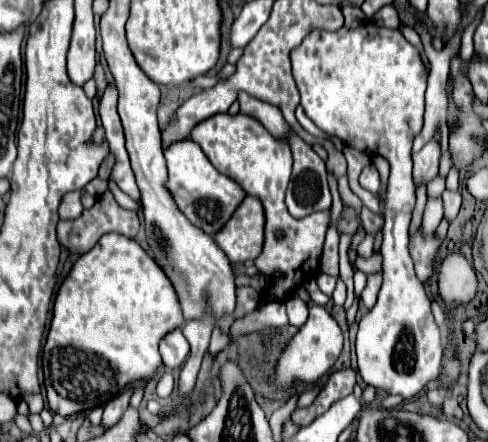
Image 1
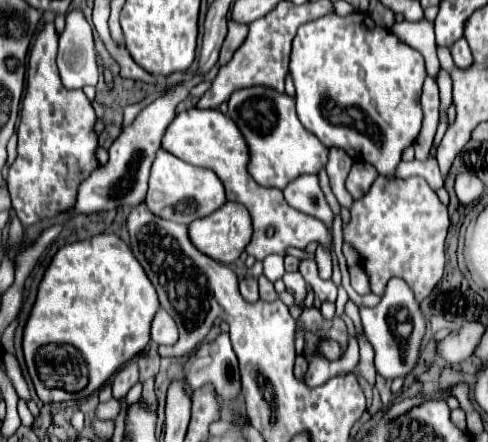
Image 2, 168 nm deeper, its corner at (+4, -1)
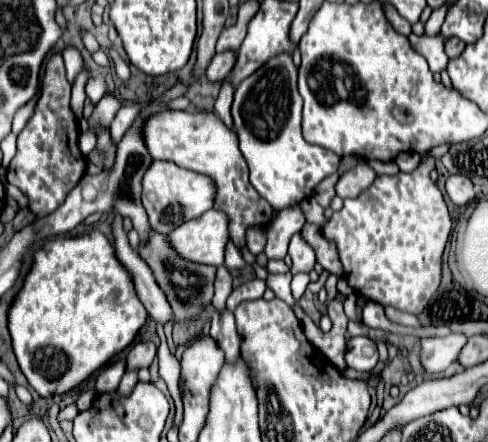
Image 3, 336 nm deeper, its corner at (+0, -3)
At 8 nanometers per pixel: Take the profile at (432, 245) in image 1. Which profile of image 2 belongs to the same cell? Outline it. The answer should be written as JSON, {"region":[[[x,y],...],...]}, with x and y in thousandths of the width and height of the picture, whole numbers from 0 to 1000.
{"region":[[[775,398],[754,439],[721,457],[717,502],[701,507],[705,548],[734,566],[762,661],[783,670],[795,633],[820,624],[848,656],[857,683],[865,683],[906,629],[914,525],[918,475],[877,412],[857,398],[832,407]]]}

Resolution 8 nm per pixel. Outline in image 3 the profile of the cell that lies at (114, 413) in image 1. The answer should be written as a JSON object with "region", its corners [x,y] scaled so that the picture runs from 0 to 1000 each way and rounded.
{"region":[[[283,774],[258,796],[258,842],[291,837],[320,810],[320,783],[311,774]]]}

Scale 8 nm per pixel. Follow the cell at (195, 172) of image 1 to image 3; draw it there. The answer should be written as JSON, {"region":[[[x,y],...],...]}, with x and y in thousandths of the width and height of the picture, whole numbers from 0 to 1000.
{"region":[[[316,362],[303,389],[295,394],[295,471],[303,480],[307,511],[320,525],[344,529],[381,498],[414,489],[422,475],[439,471],[439,448],[443,416],[430,407],[430,398],[369,380],[357,367]]]}

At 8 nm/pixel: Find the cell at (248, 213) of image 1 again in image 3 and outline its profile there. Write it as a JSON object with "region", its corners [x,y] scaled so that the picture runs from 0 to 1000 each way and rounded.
{"region":[[[426,475],[418,489],[377,502],[369,516],[357,516],[344,538],[369,579],[381,579],[381,588],[455,602],[463,552],[471,548],[467,502],[471,498],[459,480]]]}

